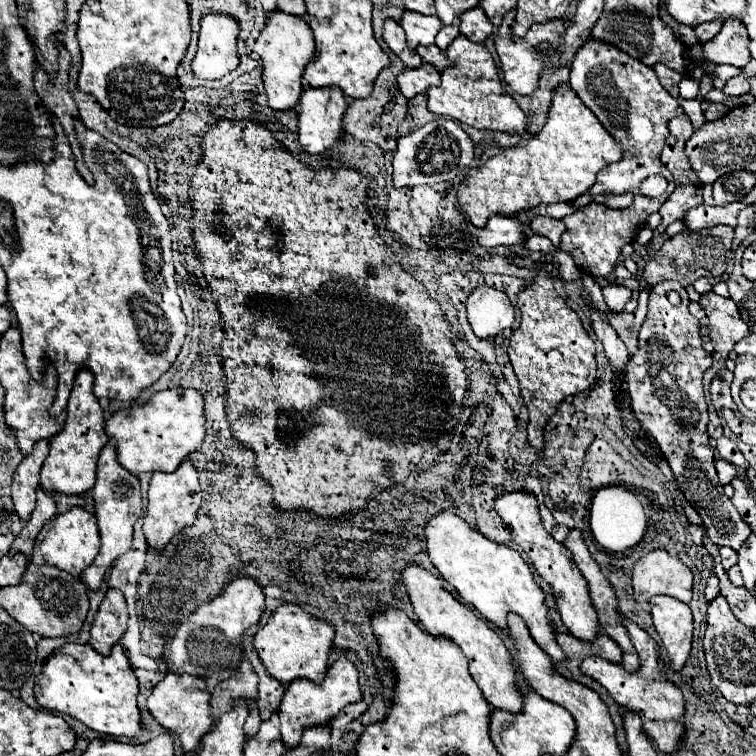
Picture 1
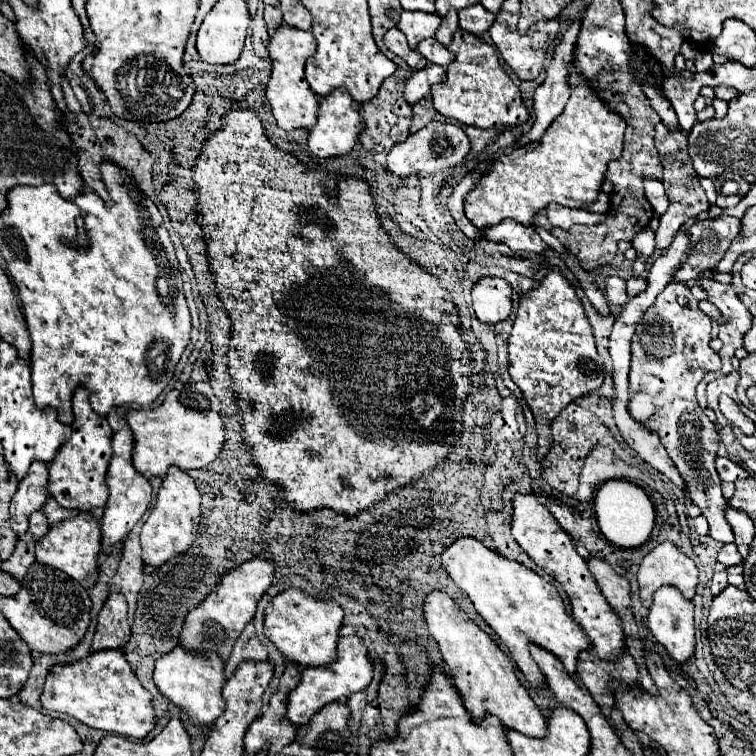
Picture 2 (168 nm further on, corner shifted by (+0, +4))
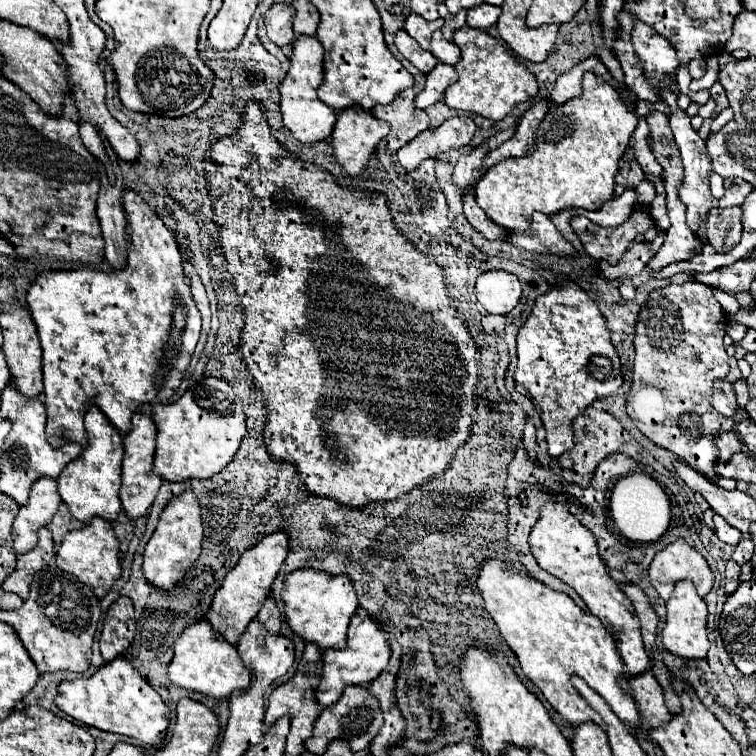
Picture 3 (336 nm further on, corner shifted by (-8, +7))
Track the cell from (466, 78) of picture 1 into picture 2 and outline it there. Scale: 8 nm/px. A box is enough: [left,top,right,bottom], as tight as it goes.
[431,30,529,128]

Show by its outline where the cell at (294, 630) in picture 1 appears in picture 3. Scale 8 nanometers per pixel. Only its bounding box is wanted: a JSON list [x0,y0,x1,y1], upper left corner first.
[281,569,359,651]

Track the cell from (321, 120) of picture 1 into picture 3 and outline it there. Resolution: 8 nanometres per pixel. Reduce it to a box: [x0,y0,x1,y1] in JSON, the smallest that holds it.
[331,105,389,175]

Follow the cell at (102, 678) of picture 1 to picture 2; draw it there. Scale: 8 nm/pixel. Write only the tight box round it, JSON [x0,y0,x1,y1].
[41,650,157,740]

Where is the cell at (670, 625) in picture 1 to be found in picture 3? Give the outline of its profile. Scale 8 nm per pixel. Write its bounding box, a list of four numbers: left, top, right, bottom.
[661,581,709,659]

